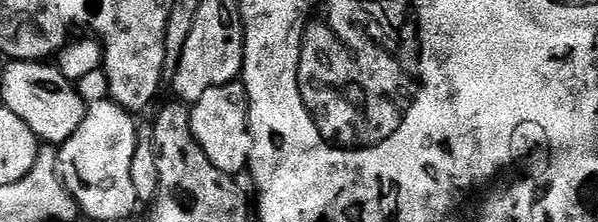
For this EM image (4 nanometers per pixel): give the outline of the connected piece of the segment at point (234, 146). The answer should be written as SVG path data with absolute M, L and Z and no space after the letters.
M241 80L230 81L200 95L190 111L192 135L212 167L231 175L245 174L250 164L250 93Z

